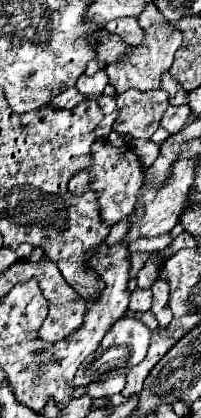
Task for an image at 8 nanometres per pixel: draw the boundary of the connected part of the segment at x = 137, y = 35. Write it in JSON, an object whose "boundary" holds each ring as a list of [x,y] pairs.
{"boundary":[[[122,17],[122,19],[108,21],[104,29],[120,35],[128,45],[138,45],[144,39],[144,31],[138,27],[138,21],[134,17]]]}

